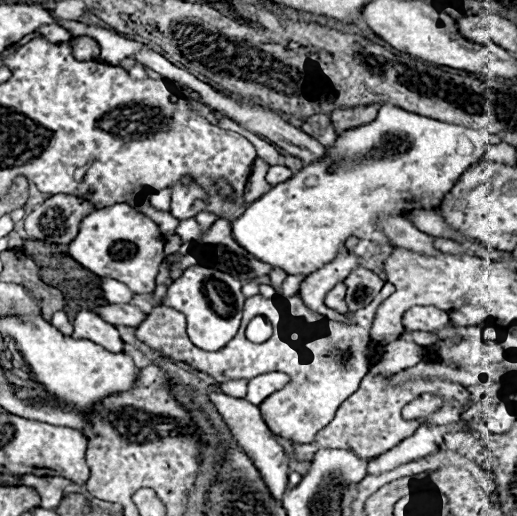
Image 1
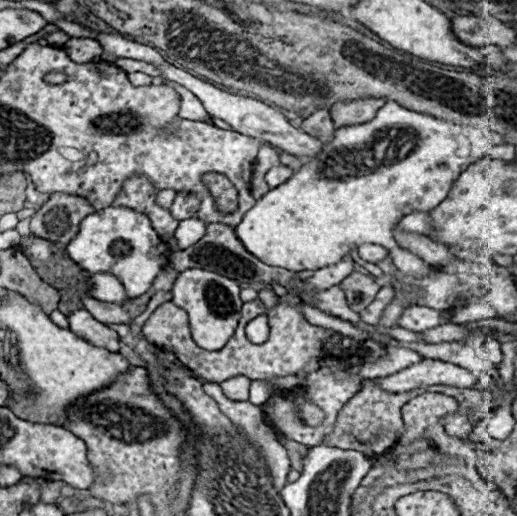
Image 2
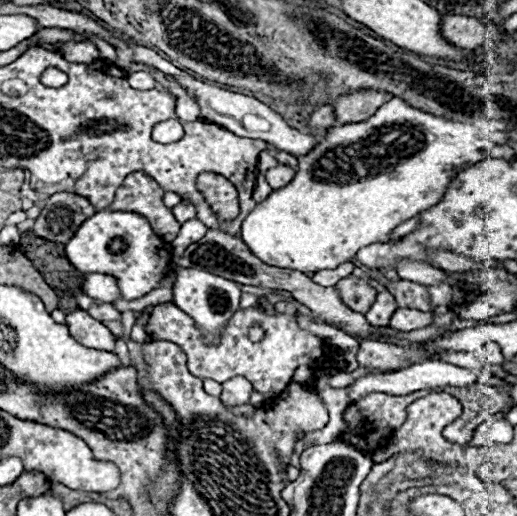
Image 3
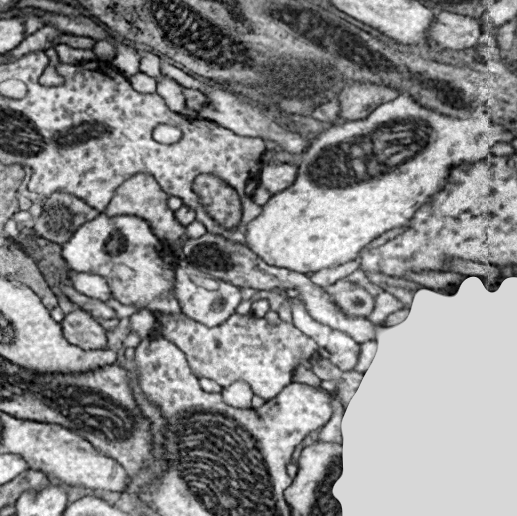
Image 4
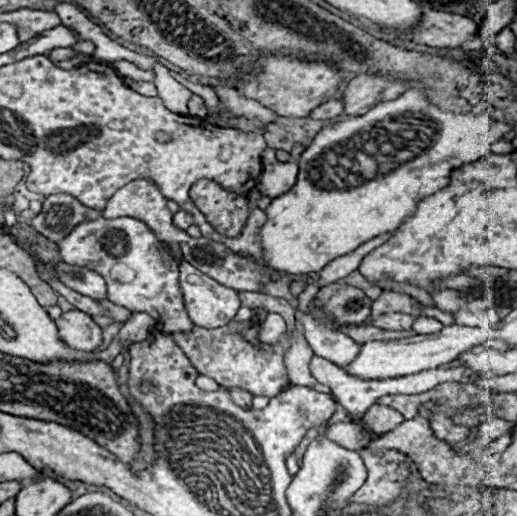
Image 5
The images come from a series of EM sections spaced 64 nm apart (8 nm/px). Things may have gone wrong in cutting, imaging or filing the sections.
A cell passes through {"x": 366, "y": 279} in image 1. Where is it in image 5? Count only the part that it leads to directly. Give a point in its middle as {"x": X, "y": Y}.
{"x": 349, "y": 304}

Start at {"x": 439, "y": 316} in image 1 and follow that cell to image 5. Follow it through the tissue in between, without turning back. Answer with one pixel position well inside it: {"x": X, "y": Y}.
{"x": 393, "y": 322}

